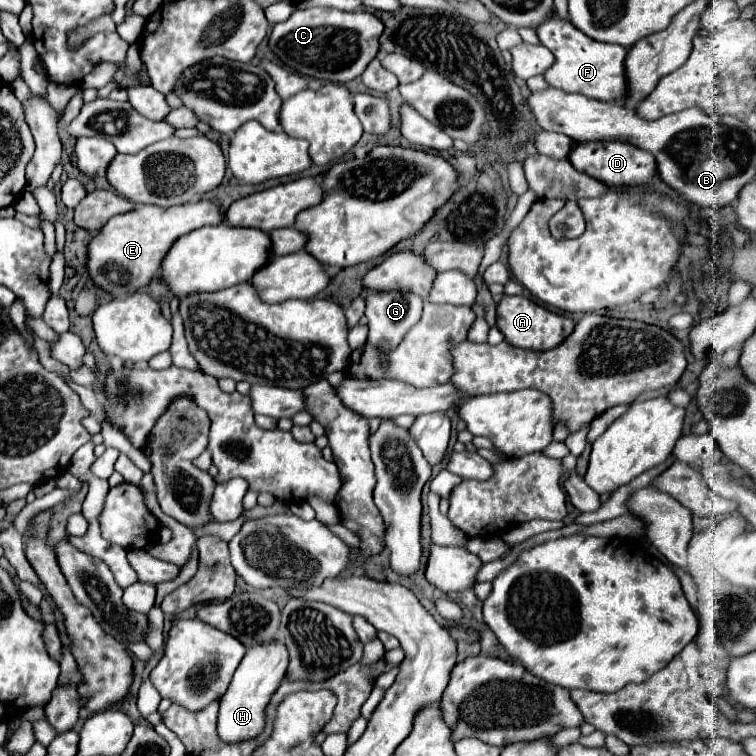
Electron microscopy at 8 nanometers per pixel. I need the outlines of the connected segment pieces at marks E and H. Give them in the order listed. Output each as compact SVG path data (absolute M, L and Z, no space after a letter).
M194 201L170 209L158 205L138 205L134 211L114 215L96 235L92 235L88 243L88 255L86 255L88 279L98 289L110 293L112 297L134 293L140 287L148 285L150 279L158 275L160 261L164 259L166 251L178 237L204 225L218 225L222 221L224 215L210 201Z
M270 641L270 643L260 643L248 649L244 655L242 663L238 665L234 679L220 699L220 713L218 713L218 735L228 741L244 741L250 737L256 737L264 729L264 707L270 701L270 695L276 691L280 685L286 669L288 669L288 649L284 647L282 641Z

